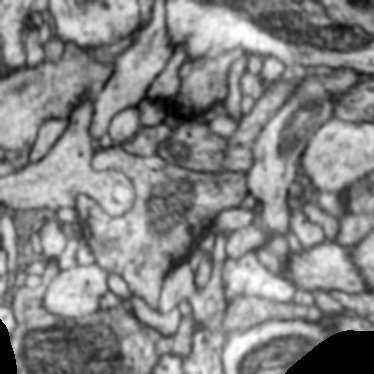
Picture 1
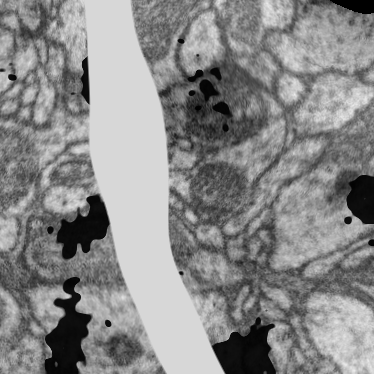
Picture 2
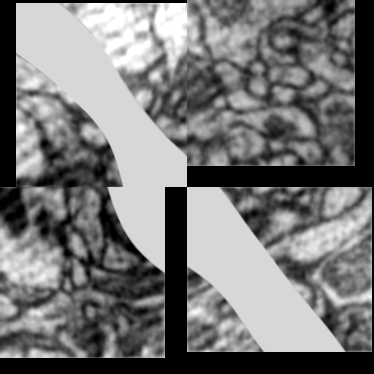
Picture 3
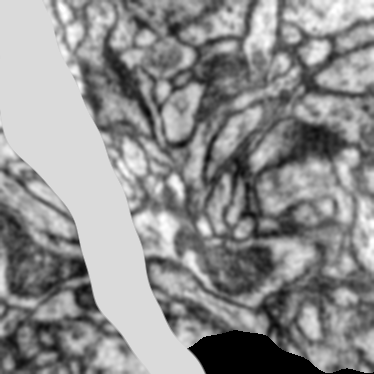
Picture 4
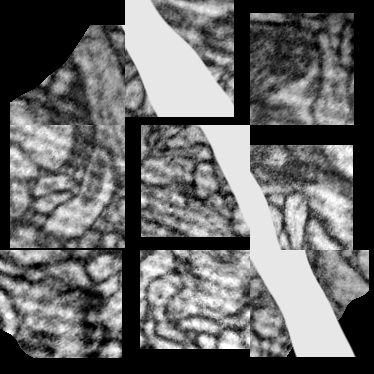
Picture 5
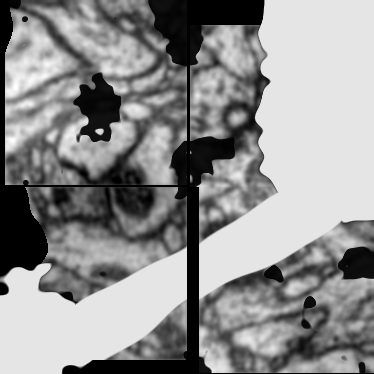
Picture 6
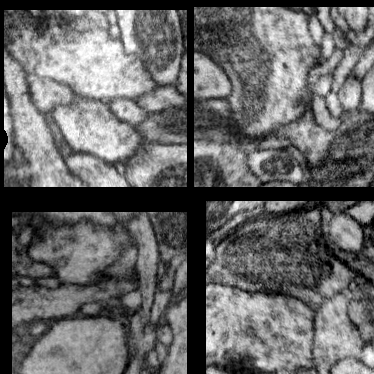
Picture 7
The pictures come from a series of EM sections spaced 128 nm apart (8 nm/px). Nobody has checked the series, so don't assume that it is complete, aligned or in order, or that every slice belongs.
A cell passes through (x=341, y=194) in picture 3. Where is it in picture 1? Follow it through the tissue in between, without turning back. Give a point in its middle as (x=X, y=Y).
(x=133, y=70)

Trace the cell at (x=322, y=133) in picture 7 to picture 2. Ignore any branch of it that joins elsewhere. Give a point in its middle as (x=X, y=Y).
(x=5, y=164)

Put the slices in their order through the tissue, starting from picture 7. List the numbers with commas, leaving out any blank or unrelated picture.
7, 2, 3, 4, 5, 1, 6

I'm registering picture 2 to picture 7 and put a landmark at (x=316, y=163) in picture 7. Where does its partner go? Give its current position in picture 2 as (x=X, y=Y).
(x=27, y=159)

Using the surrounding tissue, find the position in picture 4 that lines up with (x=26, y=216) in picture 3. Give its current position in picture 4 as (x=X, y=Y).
(x=314, y=131)

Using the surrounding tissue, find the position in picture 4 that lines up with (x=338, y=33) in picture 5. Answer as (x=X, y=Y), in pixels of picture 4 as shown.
(x=222, y=321)

